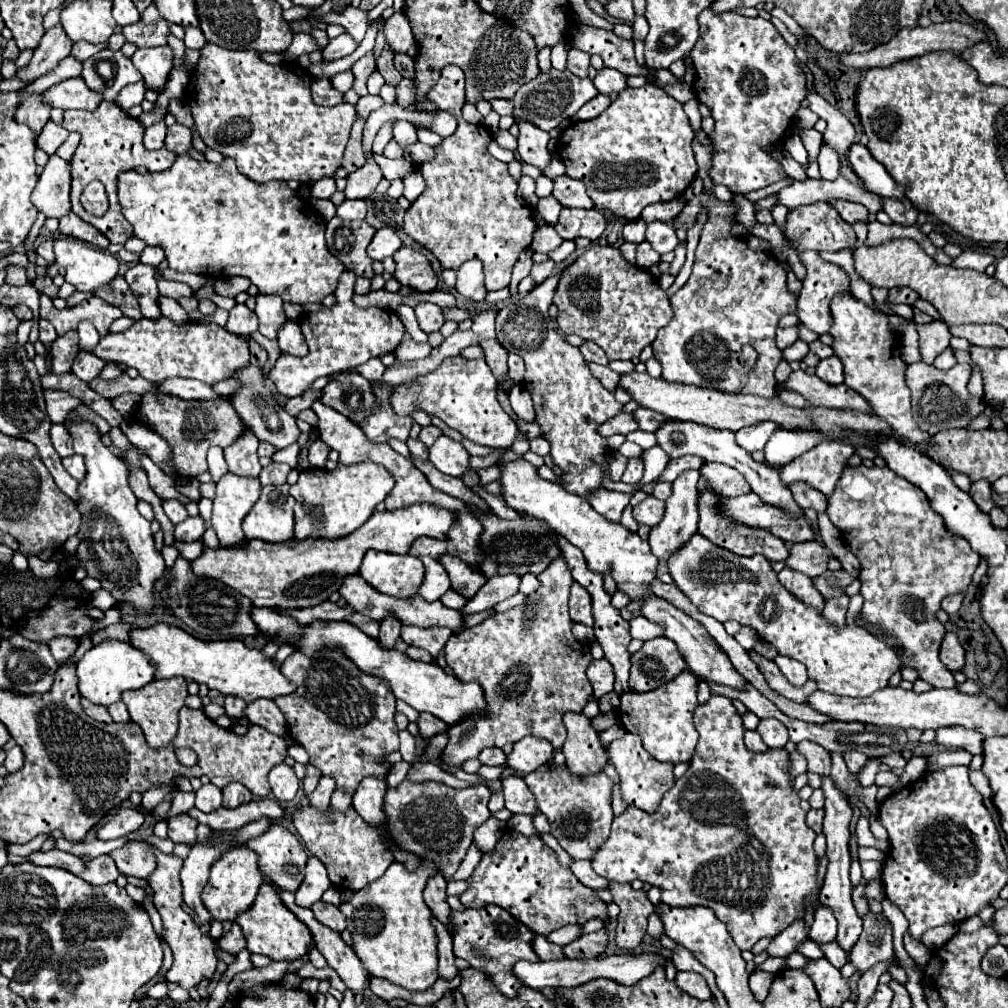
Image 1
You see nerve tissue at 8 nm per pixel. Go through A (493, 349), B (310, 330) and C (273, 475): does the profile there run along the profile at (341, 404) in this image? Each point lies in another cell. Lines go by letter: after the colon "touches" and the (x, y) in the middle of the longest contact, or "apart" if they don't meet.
A: apart
B: touches (340, 371)
C: apart

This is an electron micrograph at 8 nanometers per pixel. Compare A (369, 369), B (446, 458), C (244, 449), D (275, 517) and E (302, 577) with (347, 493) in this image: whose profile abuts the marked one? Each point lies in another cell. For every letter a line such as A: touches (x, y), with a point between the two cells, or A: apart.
A: apart
B: apart
C: apart
D: touches (293, 511)
E: touches (336, 539)

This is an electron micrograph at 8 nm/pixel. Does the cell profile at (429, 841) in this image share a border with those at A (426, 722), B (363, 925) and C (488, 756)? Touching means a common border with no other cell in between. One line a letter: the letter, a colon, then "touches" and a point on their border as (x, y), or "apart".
A: apart
B: touches (432, 862)
C: apart

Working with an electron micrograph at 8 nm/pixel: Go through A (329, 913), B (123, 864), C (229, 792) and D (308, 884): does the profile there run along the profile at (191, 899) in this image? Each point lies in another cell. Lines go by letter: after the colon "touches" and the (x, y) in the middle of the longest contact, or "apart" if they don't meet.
A: apart
B: apart
C: apart
D: apart

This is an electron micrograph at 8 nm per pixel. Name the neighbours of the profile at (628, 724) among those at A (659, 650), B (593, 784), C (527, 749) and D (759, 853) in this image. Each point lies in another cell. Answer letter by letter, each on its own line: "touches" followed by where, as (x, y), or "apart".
A: touches (672, 678)
B: apart
C: apart
D: touches (696, 730)

